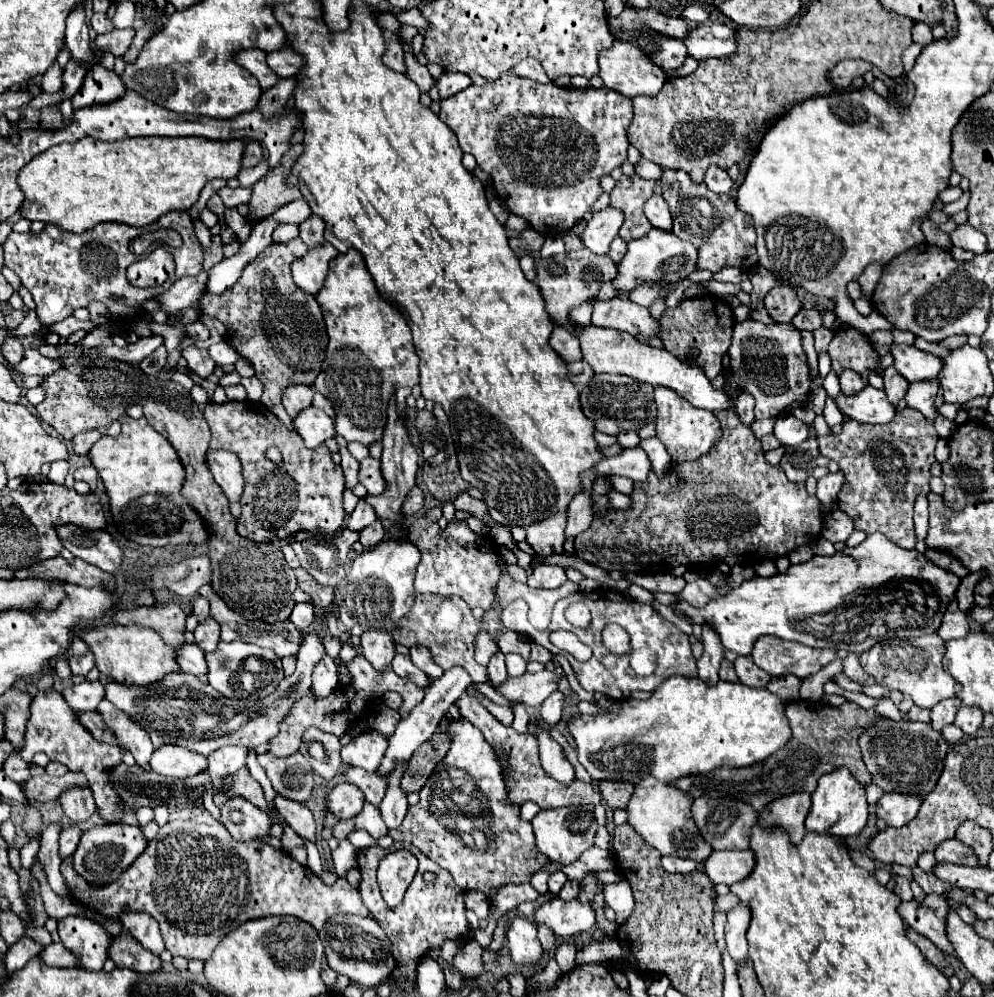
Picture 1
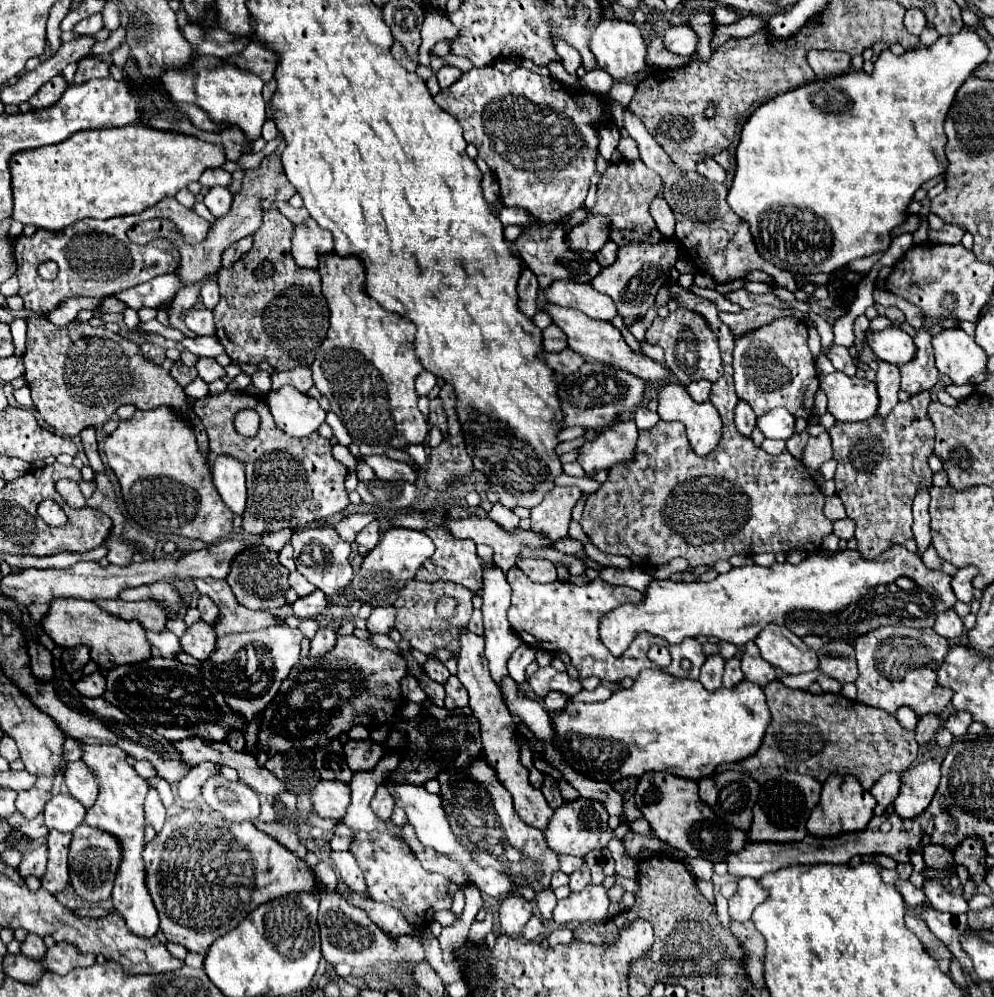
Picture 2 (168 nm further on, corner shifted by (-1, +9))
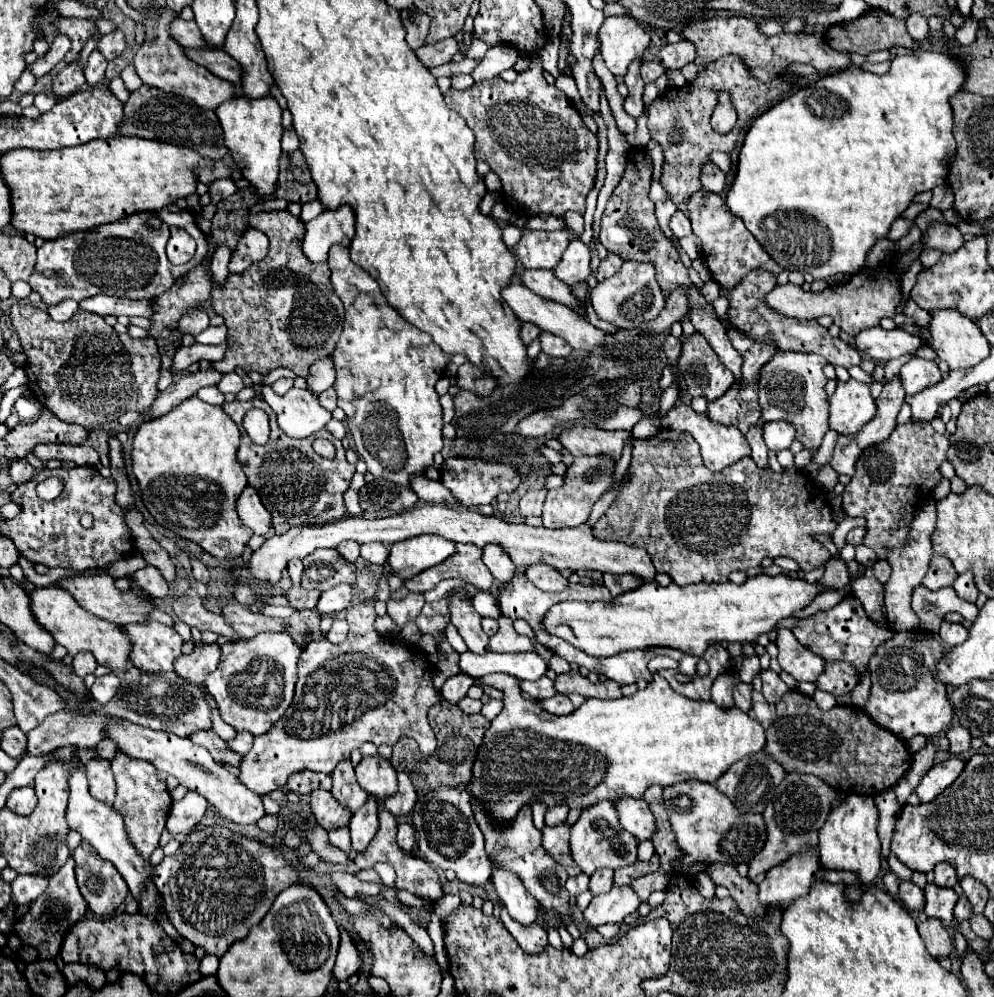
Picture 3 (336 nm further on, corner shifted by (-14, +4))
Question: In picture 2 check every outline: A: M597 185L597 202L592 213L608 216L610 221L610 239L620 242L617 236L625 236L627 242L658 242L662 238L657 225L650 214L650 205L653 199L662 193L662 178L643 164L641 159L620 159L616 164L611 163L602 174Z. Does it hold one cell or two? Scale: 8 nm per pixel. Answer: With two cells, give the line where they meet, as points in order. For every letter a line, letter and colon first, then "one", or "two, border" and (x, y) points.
A: one

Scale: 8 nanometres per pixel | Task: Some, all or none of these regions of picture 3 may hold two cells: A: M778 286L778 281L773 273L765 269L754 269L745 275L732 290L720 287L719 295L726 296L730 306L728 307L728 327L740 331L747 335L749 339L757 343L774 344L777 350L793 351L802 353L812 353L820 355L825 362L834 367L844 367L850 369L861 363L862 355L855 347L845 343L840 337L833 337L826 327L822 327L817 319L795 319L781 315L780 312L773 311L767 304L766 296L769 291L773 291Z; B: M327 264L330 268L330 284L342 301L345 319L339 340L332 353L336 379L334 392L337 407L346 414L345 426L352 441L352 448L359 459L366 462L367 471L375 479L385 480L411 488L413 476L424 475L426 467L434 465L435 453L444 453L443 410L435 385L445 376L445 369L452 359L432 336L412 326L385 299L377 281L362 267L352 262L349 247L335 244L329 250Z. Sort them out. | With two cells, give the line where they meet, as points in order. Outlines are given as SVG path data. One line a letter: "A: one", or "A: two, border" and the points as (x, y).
A: one
B: one

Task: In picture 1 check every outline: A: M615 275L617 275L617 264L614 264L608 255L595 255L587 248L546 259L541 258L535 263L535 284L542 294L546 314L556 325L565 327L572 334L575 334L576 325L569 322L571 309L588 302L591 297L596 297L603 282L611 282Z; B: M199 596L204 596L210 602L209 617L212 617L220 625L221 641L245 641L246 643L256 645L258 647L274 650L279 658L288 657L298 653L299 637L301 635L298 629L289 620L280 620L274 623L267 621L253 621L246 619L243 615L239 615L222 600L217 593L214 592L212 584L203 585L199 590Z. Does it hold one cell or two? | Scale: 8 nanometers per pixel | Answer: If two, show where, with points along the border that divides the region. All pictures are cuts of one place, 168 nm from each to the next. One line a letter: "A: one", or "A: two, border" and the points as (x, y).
A: one
B: one

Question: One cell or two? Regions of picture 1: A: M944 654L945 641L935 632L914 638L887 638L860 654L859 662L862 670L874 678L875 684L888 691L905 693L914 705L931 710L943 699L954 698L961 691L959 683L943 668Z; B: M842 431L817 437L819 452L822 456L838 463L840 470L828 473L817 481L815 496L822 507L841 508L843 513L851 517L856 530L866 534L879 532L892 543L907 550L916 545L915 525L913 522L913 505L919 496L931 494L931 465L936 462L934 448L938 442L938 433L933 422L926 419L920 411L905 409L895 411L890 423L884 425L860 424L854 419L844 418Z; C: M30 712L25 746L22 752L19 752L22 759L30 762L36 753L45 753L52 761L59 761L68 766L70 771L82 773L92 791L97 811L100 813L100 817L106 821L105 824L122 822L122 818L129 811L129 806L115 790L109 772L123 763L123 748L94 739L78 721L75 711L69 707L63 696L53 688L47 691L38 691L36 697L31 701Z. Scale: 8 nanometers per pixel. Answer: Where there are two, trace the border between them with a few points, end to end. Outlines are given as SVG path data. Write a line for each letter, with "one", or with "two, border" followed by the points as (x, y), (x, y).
A: one
B: two, border (841, 469), (842, 483), (841, 489), (836, 496), (836, 506)
C: one

